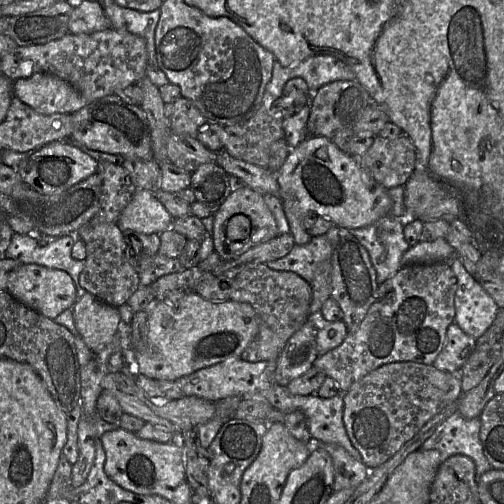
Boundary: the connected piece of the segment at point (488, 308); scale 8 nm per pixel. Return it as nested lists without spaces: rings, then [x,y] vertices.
[[[456,255],[451,259],[450,266],[457,279],[454,322],[477,340],[492,325],[499,307],[480,283],[466,271]]]

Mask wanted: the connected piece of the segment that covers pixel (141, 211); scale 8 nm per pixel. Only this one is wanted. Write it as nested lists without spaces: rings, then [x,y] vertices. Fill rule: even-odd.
[[[137,189],[121,212],[117,225],[123,233],[161,234],[171,229],[173,220],[154,192]]]

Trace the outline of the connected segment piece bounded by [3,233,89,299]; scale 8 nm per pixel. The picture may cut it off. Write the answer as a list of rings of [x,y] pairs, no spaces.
[[[14,233],[3,255],[21,263],[34,263],[67,272],[75,283],[79,299],[89,292],[80,284],[85,259],[75,259],[71,254],[77,239],[75,235],[65,235],[40,244],[35,233]]]

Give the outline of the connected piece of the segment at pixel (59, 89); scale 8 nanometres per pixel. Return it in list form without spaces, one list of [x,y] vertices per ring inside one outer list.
[[[35,73],[14,81],[13,96],[42,114],[73,114],[86,105],[85,98],[67,81]]]

